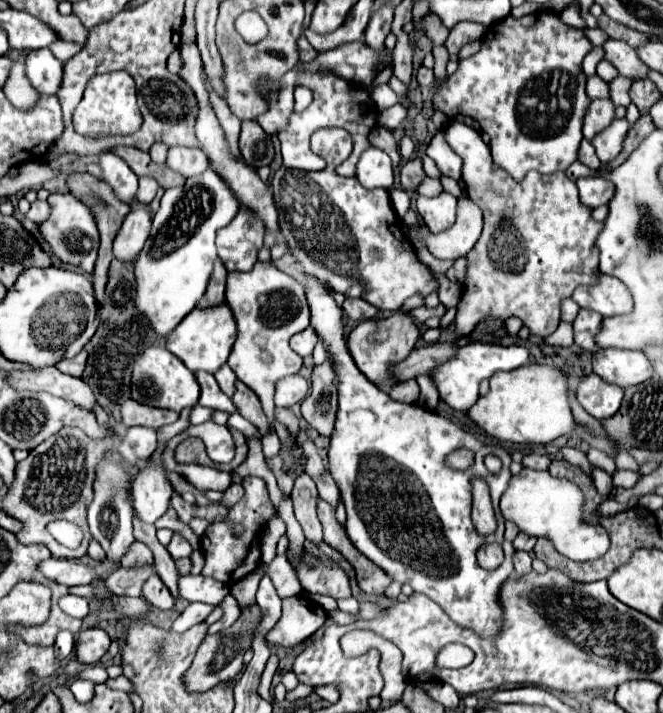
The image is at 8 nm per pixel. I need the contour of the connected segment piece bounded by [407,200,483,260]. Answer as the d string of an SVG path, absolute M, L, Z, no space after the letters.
M459 200L459 218L453 228L445 230L443 234L431 234L426 226L409 228L409 238L423 238L427 248L435 258L445 260L457 260L459 256L465 256L481 234L481 210L471 200Z

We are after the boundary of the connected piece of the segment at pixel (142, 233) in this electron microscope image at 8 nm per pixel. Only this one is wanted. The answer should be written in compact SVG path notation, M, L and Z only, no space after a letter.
M145 208L131 210L113 242L113 254L121 262L133 262L141 252L151 230L151 214Z

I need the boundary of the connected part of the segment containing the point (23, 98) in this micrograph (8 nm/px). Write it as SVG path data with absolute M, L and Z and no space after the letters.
M17 60L13 62L13 66L9 70L9 76L7 76L7 82L3 86L3 92L11 100L11 104L17 106L19 110L33 108L37 98L39 98L39 92L29 84L29 80L25 76L23 62L17 62Z

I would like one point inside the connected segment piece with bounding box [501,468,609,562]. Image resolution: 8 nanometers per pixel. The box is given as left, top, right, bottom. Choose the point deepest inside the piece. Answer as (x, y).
(542, 506)

